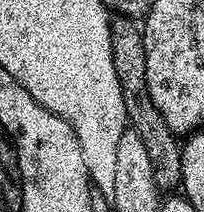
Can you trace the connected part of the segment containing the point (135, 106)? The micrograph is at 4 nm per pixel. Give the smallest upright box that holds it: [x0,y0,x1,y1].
[110,16,182,191]

